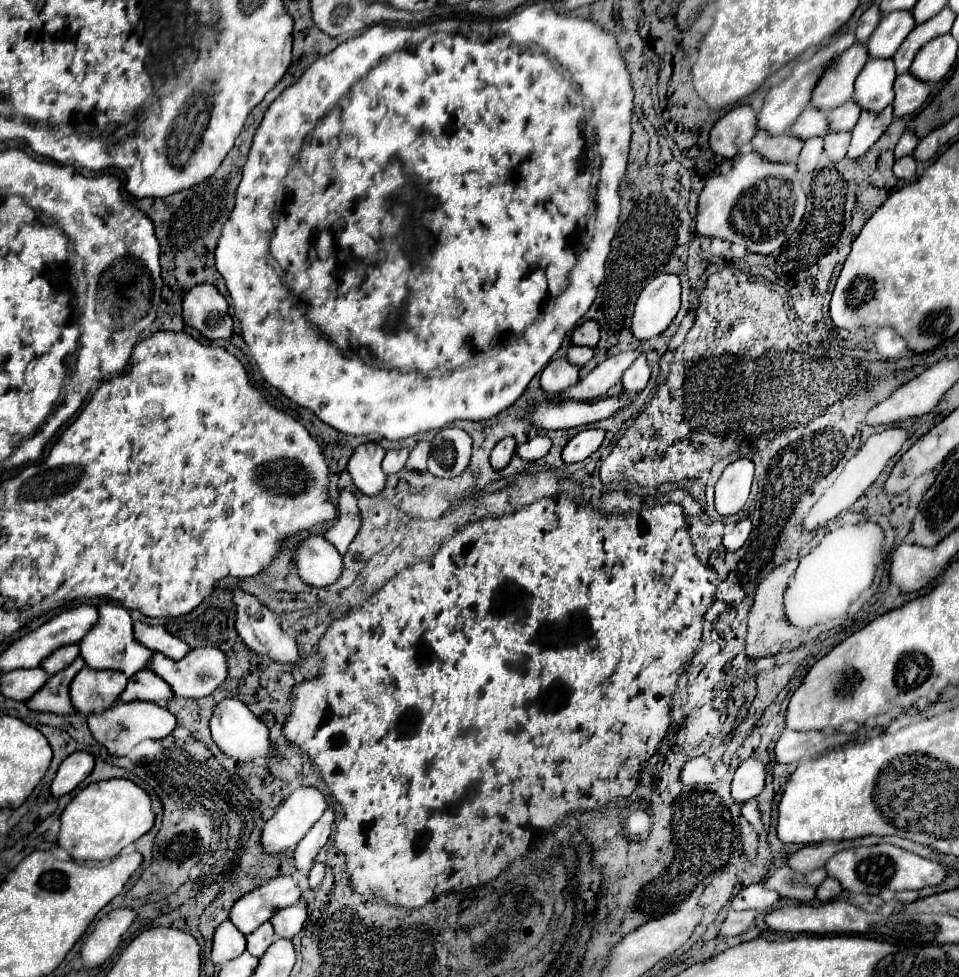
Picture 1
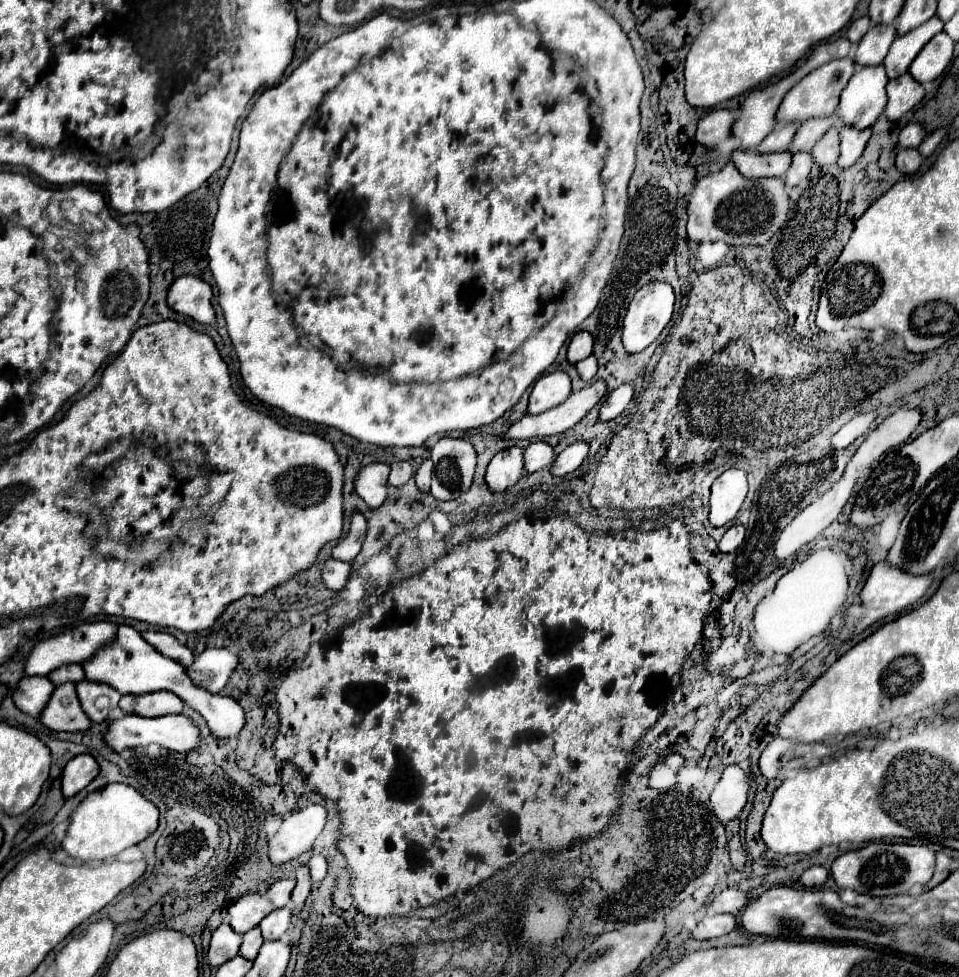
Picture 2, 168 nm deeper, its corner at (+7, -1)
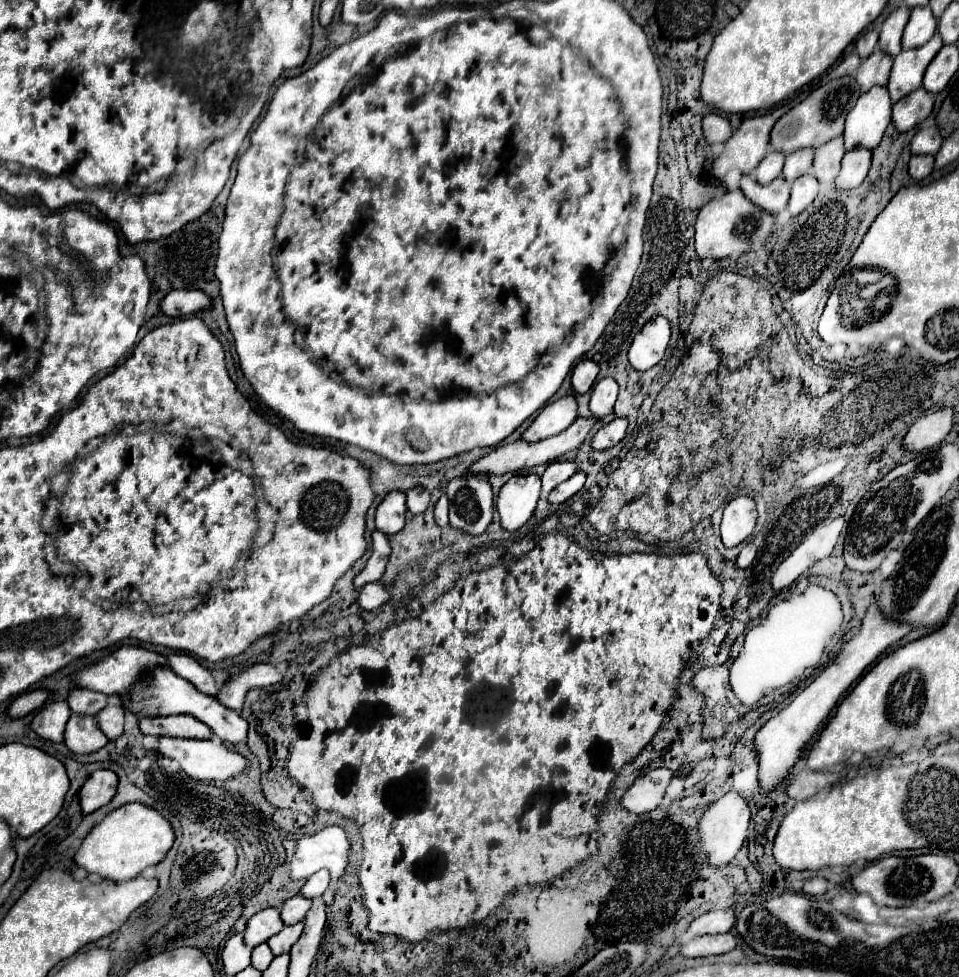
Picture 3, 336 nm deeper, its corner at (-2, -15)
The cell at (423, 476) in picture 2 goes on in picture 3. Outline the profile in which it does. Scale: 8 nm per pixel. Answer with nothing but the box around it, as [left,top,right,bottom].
[434,495,448,525]

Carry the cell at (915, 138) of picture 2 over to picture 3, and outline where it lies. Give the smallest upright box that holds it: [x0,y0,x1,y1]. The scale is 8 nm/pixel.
[910,127,942,155]

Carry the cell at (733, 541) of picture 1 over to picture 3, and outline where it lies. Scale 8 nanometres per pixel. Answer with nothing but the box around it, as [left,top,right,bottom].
[736,543,756,569]

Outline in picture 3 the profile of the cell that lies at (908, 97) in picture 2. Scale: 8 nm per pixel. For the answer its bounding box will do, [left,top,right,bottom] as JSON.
[892,87,932,133]

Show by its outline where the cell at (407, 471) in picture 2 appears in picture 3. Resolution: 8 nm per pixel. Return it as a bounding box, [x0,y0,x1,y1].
[406,487,430,513]

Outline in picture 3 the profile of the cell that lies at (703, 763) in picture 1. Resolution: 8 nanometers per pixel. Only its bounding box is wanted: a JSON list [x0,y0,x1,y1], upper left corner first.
[622,769,676,815]

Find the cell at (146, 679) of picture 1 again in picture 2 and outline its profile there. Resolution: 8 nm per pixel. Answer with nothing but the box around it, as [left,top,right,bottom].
[119,691,185,717]

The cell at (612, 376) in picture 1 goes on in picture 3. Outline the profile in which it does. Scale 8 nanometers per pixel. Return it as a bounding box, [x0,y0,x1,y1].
[470,417,598,475]

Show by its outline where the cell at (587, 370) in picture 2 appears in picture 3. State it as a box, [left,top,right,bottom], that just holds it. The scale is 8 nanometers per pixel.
[590,377,618,419]

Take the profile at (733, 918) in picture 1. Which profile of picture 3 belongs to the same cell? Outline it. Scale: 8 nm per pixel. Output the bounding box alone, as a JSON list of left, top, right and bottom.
[682,933,736,957]

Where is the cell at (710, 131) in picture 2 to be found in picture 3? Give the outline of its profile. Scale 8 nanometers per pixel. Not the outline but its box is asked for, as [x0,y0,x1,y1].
[702,113,732,143]

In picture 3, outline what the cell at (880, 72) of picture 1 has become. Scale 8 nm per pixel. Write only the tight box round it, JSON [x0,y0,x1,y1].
[842,87,892,151]

